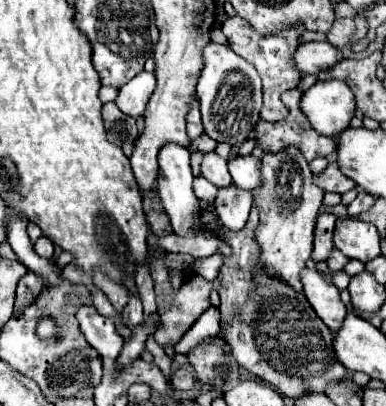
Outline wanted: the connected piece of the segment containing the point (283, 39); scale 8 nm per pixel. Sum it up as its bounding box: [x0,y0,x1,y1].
[223,17,305,121]

